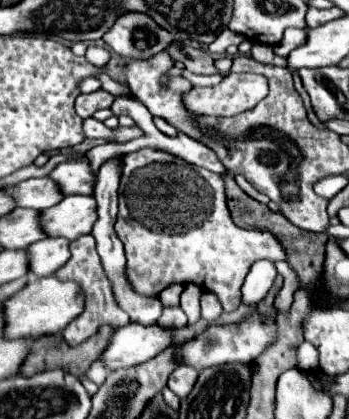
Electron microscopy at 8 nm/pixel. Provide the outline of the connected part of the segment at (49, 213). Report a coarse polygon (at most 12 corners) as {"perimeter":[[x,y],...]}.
{"perimeter":[[69,195],[39,211],[47,237],[69,241],[91,233],[91,195]]}

